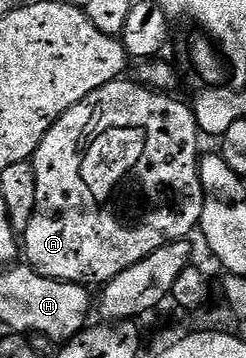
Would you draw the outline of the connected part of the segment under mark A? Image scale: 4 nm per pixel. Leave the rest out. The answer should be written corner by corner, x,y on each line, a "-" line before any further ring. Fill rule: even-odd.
119,79
100,87
92,95
88,95
85,103
73,105
64,116
59,119
48,131
40,143
40,147
34,153
32,164
37,179
36,195
38,203
34,208
32,219
24,231
24,257
33,268
45,277
51,277
57,281
72,281
75,283
105,283
111,281
116,275
128,271
136,263
140,263
148,255
152,255
160,247
171,245
174,241
189,238
190,232
199,228
202,219
202,208
206,197
202,194
202,180
200,179
200,152
198,153
198,137
200,130
197,119
194,118
194,110
189,104
177,101
169,92
159,92
153,88
147,88
137,80

